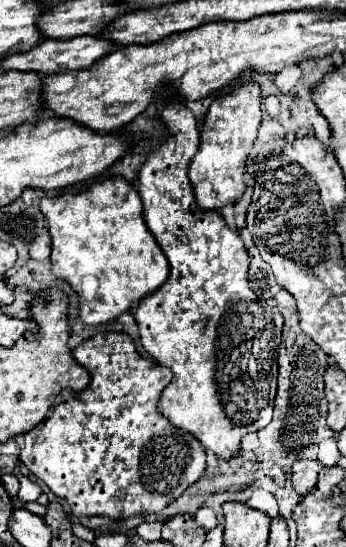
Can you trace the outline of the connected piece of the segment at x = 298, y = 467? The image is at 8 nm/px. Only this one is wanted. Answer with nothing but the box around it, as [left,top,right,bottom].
[291,460,321,496]

